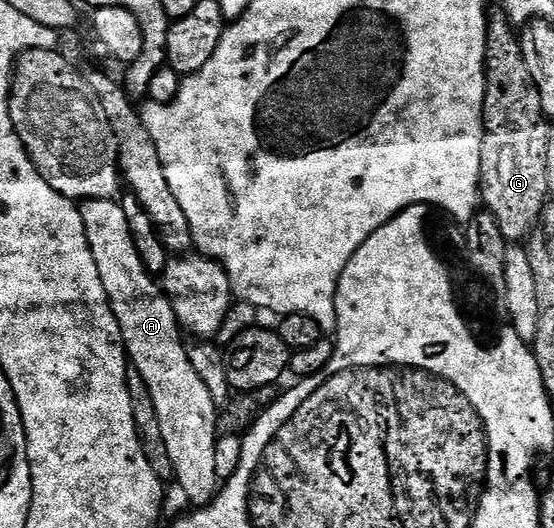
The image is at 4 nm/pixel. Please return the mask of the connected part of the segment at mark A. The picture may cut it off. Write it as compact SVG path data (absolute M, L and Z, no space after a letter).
M90 198L81 201L79 206L78 222L84 231L84 240L90 244L94 264L98 264L98 276L108 302L112 305L112 311L120 329L120 341L124 344L130 366L142 374L142 379L149 388L150 397L154 400L162 437L173 464L174 482L182 485L193 507L207 506L218 493L218 479L214 472L218 408L214 400L210 400L210 392L206 384L202 384L198 372L194 372L194 364L190 364L188 346L186 341L184 342L185 335L182 333L180 323L176 321L170 300L165 296L161 283L142 264L142 256L138 256L134 235L130 232L130 220L126 220L123 205L110 198Z

